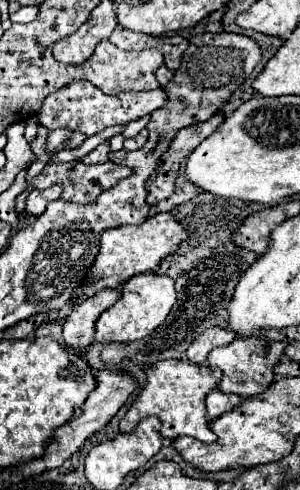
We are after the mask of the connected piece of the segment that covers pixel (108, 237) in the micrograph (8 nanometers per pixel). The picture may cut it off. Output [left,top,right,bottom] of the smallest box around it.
[84,212,188,298]

